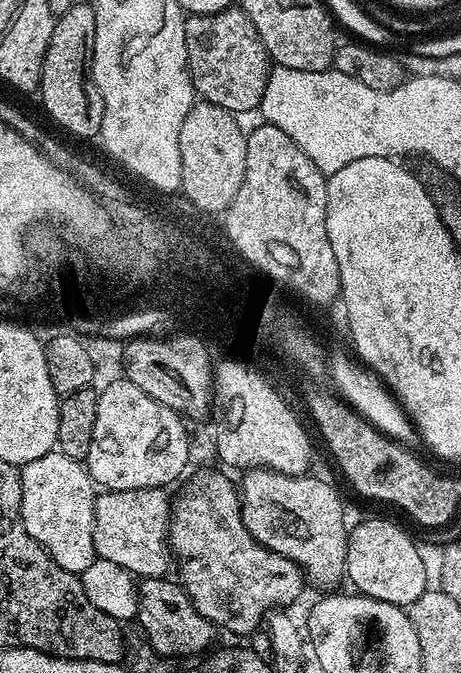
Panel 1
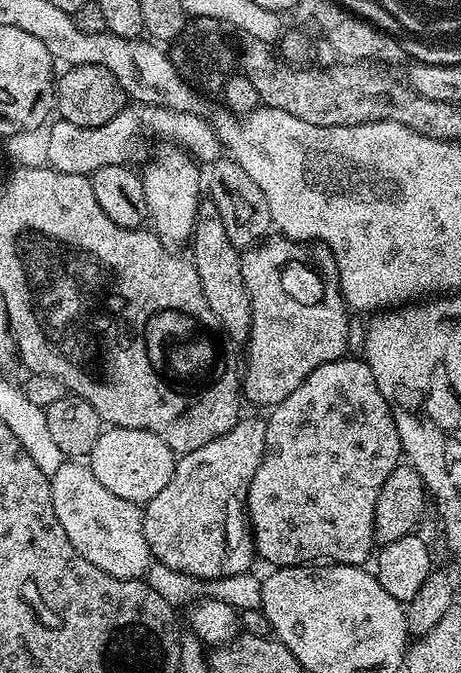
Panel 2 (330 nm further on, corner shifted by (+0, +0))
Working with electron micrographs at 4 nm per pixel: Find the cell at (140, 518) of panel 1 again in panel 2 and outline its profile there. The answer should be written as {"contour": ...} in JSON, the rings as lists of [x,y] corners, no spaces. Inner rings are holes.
{"contour":[[[252,416],[249,420],[248,417],[239,420],[222,438],[214,438],[214,442],[206,442],[206,446],[198,446],[198,450],[185,452],[177,459],[170,482],[142,508],[146,542],[155,563],[170,566],[170,570],[178,570],[201,582],[242,574],[253,567],[252,560],[257,555],[248,522],[248,487],[254,474],[258,474],[265,446],[266,423],[261,417],[259,420]]]}

